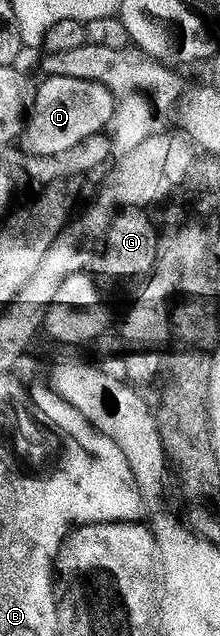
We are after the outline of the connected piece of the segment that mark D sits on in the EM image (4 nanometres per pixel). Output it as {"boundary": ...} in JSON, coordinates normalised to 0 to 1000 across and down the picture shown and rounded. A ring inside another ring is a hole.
{"boundary":[[[200,119],[186,127],[186,132],[168,131],[159,134],[155,149],[136,159],[136,175],[123,178],[109,200],[95,201],[82,215],[82,226],[95,226],[95,230],[114,233],[114,241],[123,241],[127,245],[264,245],[300,242],[323,233],[355,230],[391,217],[450,214],[486,203],[505,179],[518,176],[532,153],[482,135],[464,135],[445,129],[395,126],[391,123],[300,123],[295,119]]]}

